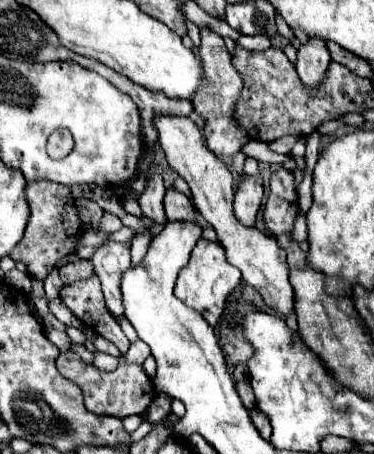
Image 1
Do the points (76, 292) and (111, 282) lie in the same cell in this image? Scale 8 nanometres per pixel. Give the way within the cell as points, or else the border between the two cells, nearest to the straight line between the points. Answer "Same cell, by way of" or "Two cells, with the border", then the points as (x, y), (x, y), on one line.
Two cells, with the border (95, 274), (100, 279), (102, 285), (102, 292), (104, 293), (104, 298), (107, 307), (109, 308), (111, 315), (119, 322)

